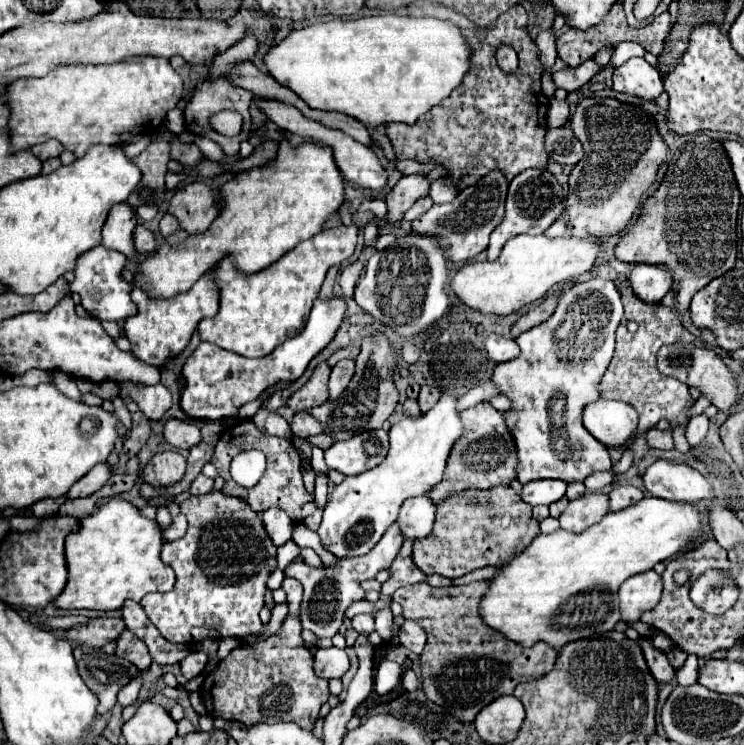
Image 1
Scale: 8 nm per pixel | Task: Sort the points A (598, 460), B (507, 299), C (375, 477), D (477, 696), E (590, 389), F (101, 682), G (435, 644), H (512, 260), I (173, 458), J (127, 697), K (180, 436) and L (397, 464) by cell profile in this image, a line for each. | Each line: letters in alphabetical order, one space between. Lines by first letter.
A E
B H
C L
D G
F
I
J
K

